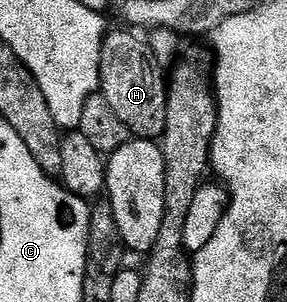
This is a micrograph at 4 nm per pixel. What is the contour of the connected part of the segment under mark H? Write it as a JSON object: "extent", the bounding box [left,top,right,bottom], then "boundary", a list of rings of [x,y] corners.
{"extent":[99,29,168,141],"boundary":[[[131,29],[108,30],[100,55],[99,91],[113,105],[113,113],[125,121],[132,136],[159,141],[167,124],[168,84],[162,75],[160,64],[155,62],[155,52],[146,42],[138,39]]]}

